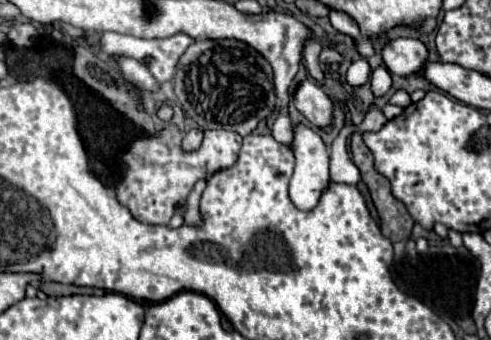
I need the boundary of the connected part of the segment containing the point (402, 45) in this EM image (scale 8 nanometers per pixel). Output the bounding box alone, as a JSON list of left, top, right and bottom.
[381,38,427,76]

